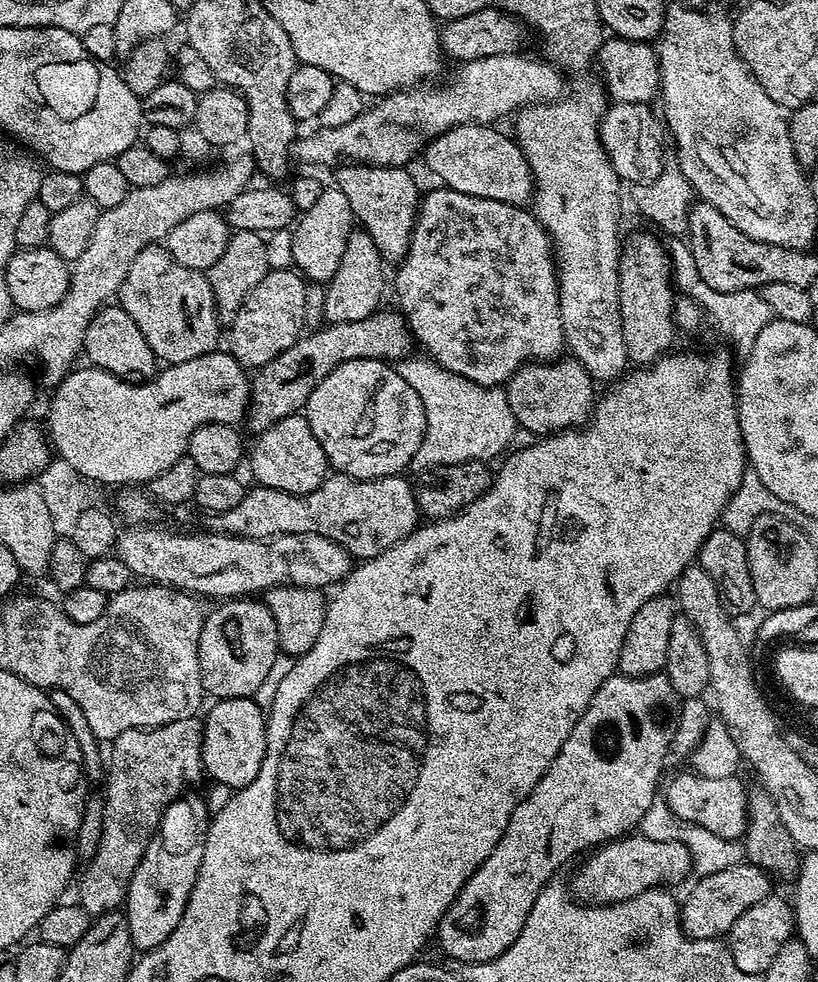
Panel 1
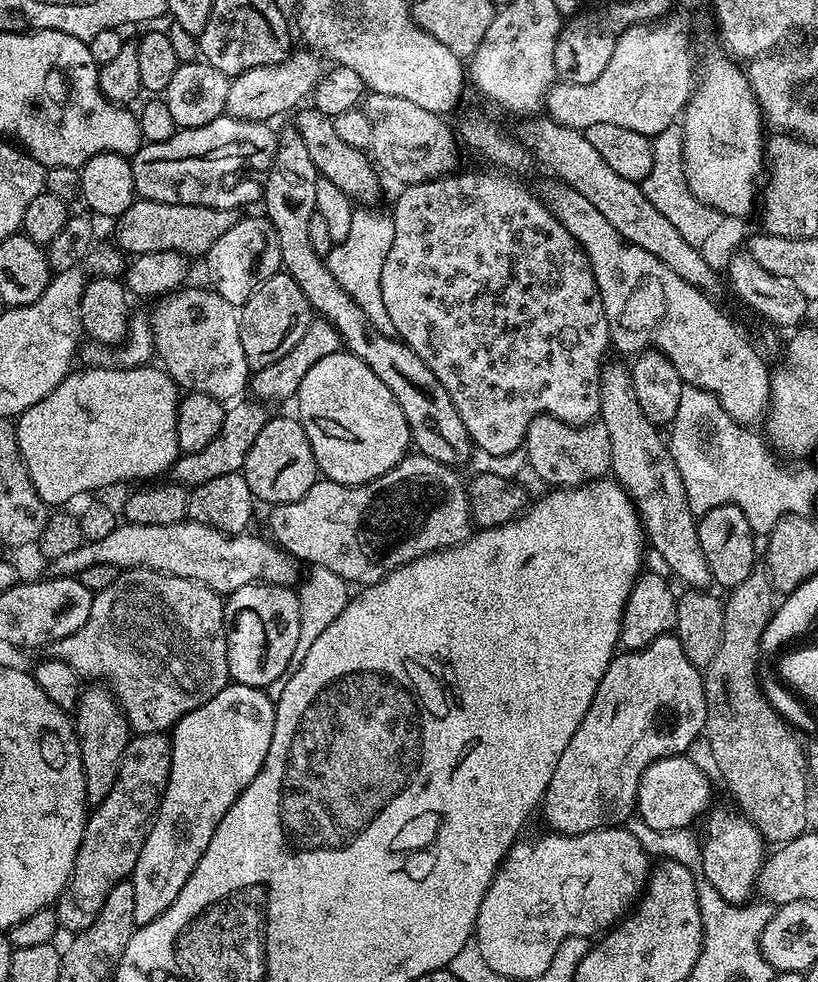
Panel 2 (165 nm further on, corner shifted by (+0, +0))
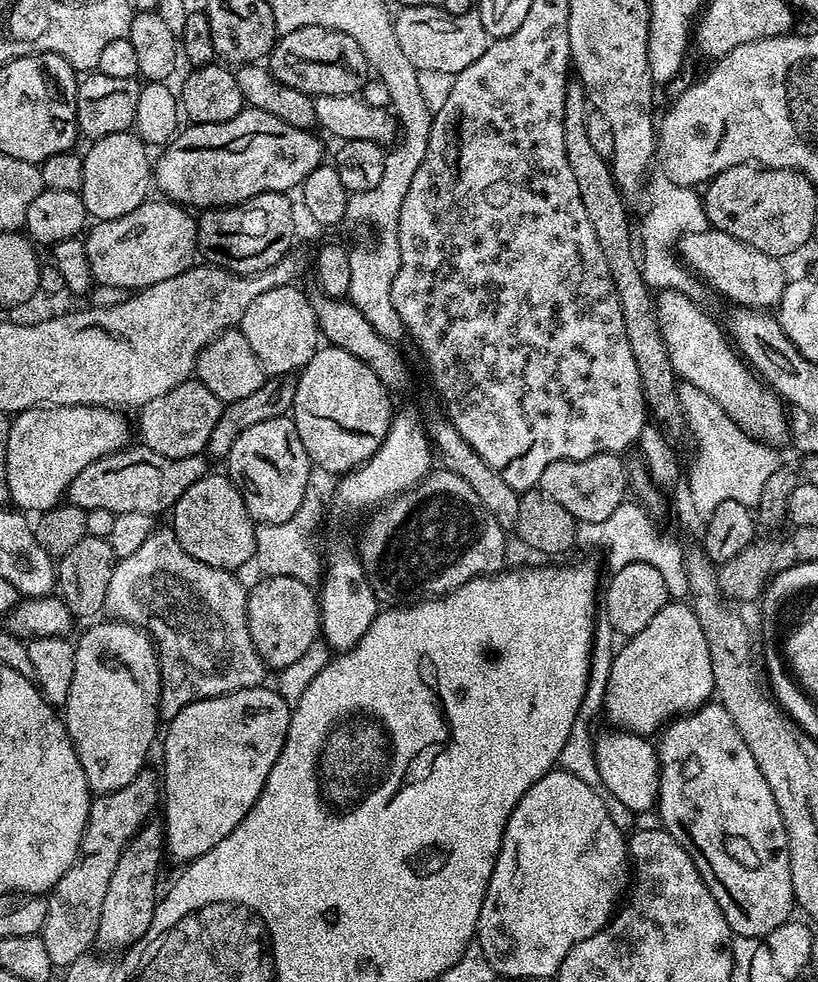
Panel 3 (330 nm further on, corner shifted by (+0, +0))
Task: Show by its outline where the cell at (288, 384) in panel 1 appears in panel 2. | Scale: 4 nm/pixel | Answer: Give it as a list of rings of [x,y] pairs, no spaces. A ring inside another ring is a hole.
[[[247,399],[233,403],[225,411],[222,426],[210,442],[210,446],[197,452],[185,452],[177,456],[176,463],[170,469],[171,479],[175,483],[182,484],[191,490],[202,486],[202,482],[211,482],[214,478],[222,478],[222,474],[234,474],[243,469],[246,454],[250,450],[250,446],[254,446],[254,438],[258,438],[262,426],[266,426],[266,422],[270,418],[269,409],[265,405],[255,399]]]

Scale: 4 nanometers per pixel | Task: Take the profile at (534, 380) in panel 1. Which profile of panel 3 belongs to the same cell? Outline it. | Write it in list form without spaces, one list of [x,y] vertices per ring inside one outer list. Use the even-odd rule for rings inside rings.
[[[615,452],[594,454],[585,460],[555,460],[542,470],[539,491],[545,492],[558,506],[566,506],[572,517],[580,524],[602,522],[610,518],[620,504],[625,503],[630,492],[630,472]]]

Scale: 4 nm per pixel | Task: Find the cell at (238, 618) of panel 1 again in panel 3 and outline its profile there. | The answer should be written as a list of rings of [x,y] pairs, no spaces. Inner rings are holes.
[[[264,576],[248,588],[248,629],[250,638],[269,669],[279,670],[302,658],[310,644],[321,635],[320,601],[314,588],[289,576]]]

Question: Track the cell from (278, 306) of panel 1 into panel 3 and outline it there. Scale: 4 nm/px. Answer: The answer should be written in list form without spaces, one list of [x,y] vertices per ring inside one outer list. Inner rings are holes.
[[[296,284],[278,286],[266,290],[266,294],[258,294],[258,298],[246,306],[246,314],[242,314],[238,331],[244,335],[246,342],[250,342],[254,358],[258,358],[265,373],[272,378],[299,373],[322,346],[318,318],[309,293],[304,293]]]

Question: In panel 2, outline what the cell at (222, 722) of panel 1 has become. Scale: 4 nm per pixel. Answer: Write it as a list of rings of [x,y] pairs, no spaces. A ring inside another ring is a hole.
[[[232,682],[229,683],[228,687],[223,688],[221,692],[214,694],[214,698],[210,698],[210,702],[190,710],[190,714],[183,716],[176,723],[176,727],[171,729],[172,765],[170,766],[170,778],[160,803],[160,809],[156,812],[156,819],[152,822],[152,829],[148,831],[148,837],[142,846],[142,854],[138,854],[138,862],[134,866],[130,877],[134,886],[134,922],[137,926],[154,922],[154,918],[158,918],[163,912],[170,910],[170,906],[174,906],[182,886],[186,886],[190,874],[198,866],[198,858],[202,858],[202,854],[206,854],[206,846],[210,846],[210,838],[214,838],[214,830],[218,830],[218,822],[222,822],[226,810],[230,810],[230,806],[234,806],[234,802],[240,797],[242,790],[246,790],[246,786],[250,786],[250,782],[258,774],[258,770],[262,770],[262,762],[266,762],[266,754],[270,750],[270,738],[274,738],[275,721],[276,706],[265,689],[251,688],[245,684]]]

